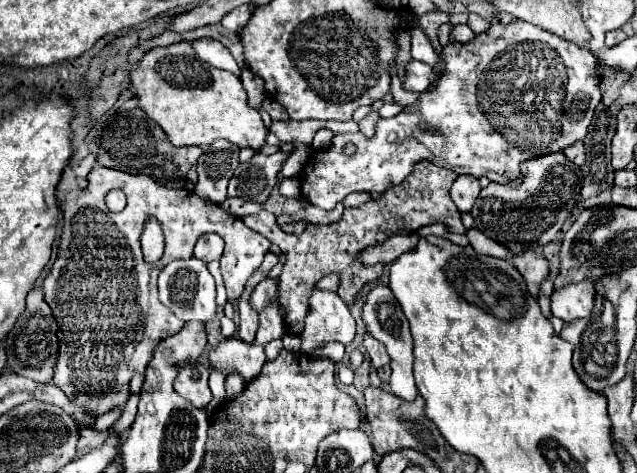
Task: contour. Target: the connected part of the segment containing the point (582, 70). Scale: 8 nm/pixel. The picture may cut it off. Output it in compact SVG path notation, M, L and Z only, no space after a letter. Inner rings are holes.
M513 20L509 24L493 22L487 32L475 36L467 46L459 42L447 44L443 48L443 60L447 70L439 78L437 88L425 92L415 106L405 108L397 116L387 120L381 118L373 138L367 138L361 132L337 134L327 150L309 156L307 166L303 166L301 172L301 194L307 202L331 210L351 192L385 192L401 184L417 160L431 160L457 174L471 174L477 178L487 176L491 182L505 184L519 176L519 164L523 160L561 152L573 142L583 140L593 112L603 100L595 54L523 20ZM347 142L355 144L355 154L351 156L345 156Z

